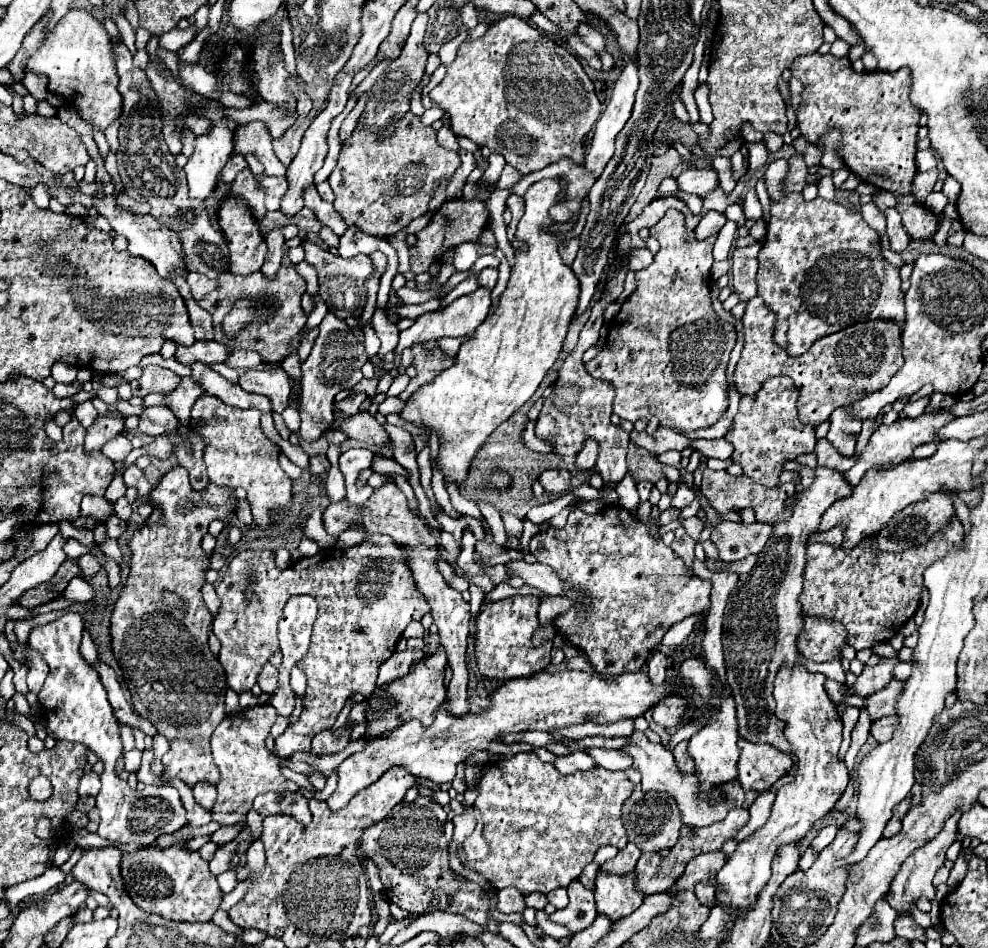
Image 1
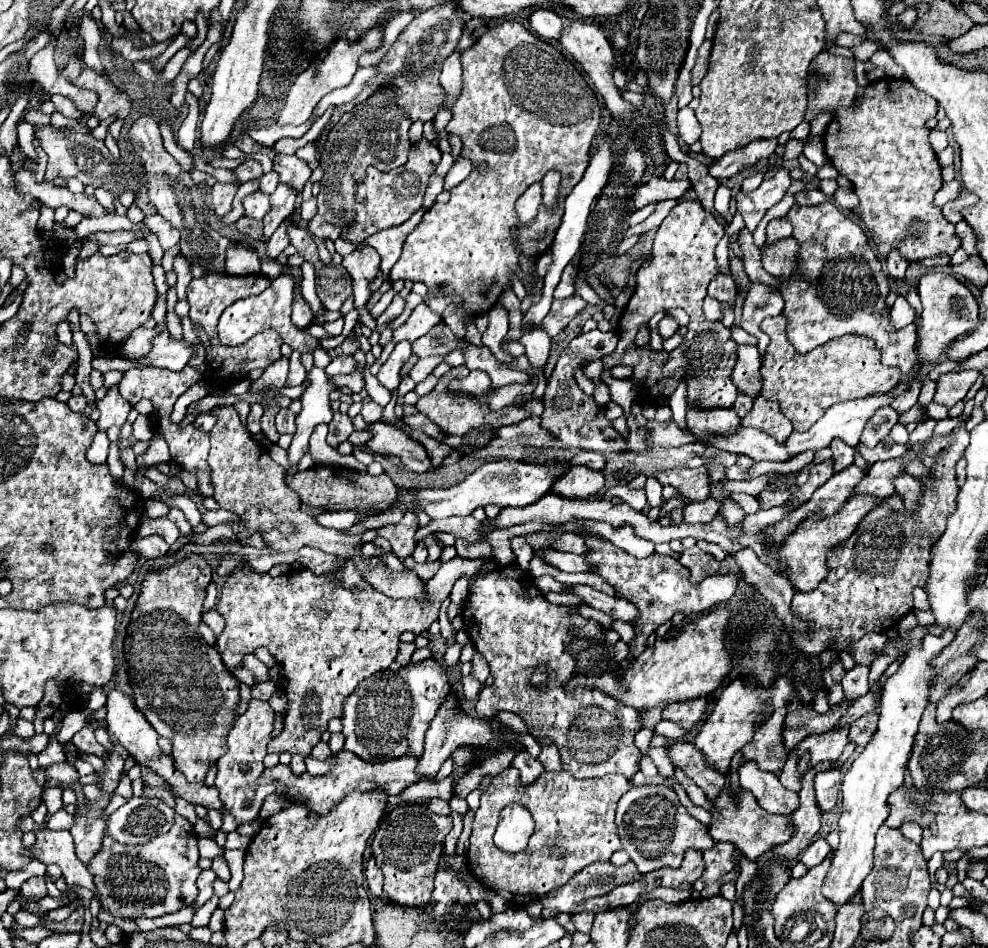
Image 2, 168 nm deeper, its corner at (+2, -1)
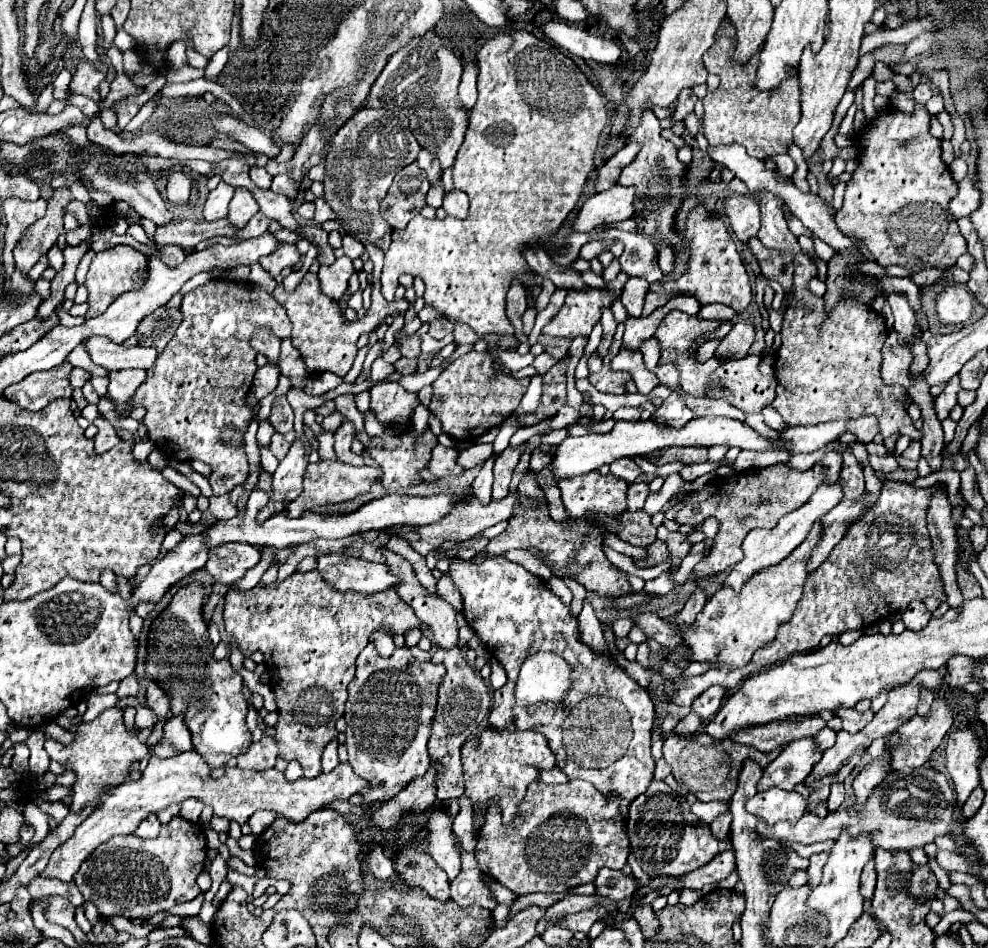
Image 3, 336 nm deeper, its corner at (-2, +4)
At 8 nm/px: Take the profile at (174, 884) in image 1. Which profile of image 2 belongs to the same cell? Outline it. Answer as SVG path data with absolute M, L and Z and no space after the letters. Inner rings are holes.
M177 815L175 825L161 837L151 839L145 845L121 845L109 837L103 839L101 851L95 855L95 859L89 863L89 873L93 875L97 899L103 903L103 907L113 913L115 917L163 917L167 913L175 913L185 905L191 905L197 899L197 877L201 873L199 867L199 851L197 851L197 835L193 831L193 825Z

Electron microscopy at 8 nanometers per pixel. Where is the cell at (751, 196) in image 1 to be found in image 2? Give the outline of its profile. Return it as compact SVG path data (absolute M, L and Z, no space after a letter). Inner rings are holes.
M762 171L754 172L752 176L746 178L743 181L741 190L744 192L751 192L757 189L757 187L759 187L763 179L764 179L764 172Z

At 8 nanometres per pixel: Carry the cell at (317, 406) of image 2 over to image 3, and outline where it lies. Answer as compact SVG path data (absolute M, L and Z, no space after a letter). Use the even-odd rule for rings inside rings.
M295 440L291 444L289 454L279 462L277 472L273 474L273 496L269 500L269 506L257 514L257 522L265 522L265 518L279 514L285 510L285 504L295 500L303 490L303 474L307 468L305 460L305 448L303 440Z

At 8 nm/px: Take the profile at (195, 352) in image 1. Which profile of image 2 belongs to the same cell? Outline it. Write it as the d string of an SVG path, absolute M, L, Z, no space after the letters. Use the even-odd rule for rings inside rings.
M163 331L159 337L153 339L153 349L147 357L141 359L141 363L149 363L153 367L163 367L171 371L181 371L193 357L193 353L195 349L191 343L187 343L185 339L173 341L169 339L169 333Z

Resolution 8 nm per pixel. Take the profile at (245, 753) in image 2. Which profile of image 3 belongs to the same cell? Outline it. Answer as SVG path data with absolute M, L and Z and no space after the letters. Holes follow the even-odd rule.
M263 736L261 742L253 742L247 754L237 756L237 768L241 770L269 770L277 760L275 738Z

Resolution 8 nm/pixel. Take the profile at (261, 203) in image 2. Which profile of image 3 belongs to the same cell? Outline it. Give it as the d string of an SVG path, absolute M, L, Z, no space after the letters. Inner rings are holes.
M235 190L235 196L229 204L229 214L227 214L229 224L241 230L251 220L251 216L257 212L259 212L259 206L249 190Z

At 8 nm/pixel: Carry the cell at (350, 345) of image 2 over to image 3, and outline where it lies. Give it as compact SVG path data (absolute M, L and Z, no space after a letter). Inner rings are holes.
M365 244L365 250L369 252L369 258L373 262L373 280L372 280L372 293L371 293L371 308L365 312L363 318L357 318L353 322L349 322L343 314L341 314L341 308L335 300L331 300L329 296L325 296L321 290L319 290L319 280L315 274L307 274L301 284L297 286L295 292L285 292L283 286L279 284L273 292L273 298L285 306L287 310L287 316L291 320L291 326L293 326L293 332L291 332L291 338L293 338L293 346L301 352L301 358L307 366L307 372L309 376L315 376L315 374L321 374L321 372L333 372L337 376L345 376L349 370L351 370L351 364L355 360L355 344L359 340L361 334L367 334L367 332L373 332L375 326L379 322L383 322L387 316L391 316L395 310L399 312L405 312L409 308L409 302L407 300L393 300L393 302L387 302L383 296L381 296L381 284L379 284L379 276L381 276L381 268L383 268L383 250L379 250L377 246L373 244Z

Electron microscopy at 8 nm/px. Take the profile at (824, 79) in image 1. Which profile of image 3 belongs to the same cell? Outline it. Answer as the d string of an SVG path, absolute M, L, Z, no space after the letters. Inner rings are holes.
M917 104L913 114L891 112L891 108L885 108L861 130L859 142L863 144L863 154L853 180L847 184L843 208L835 214L837 228L855 240L861 240L881 266L897 264L913 274L927 268L945 270L955 266L957 258L967 252L967 242L949 214L949 202L957 196L957 182L953 180L949 166L941 160L941 142L929 134L927 108Z

